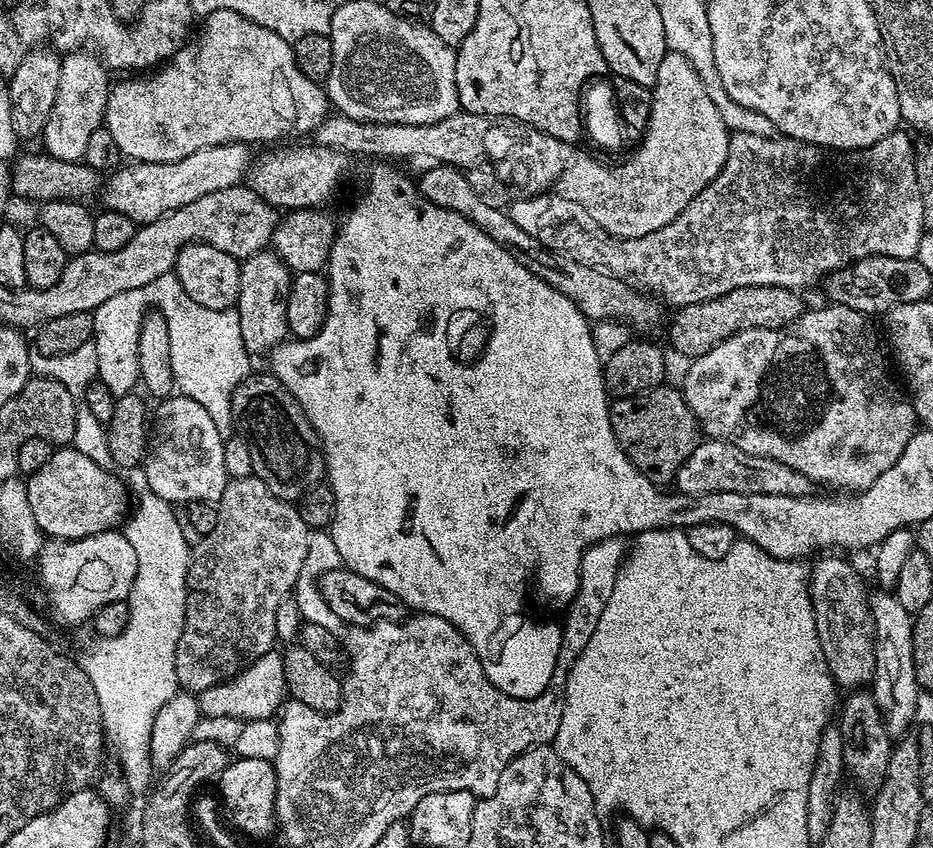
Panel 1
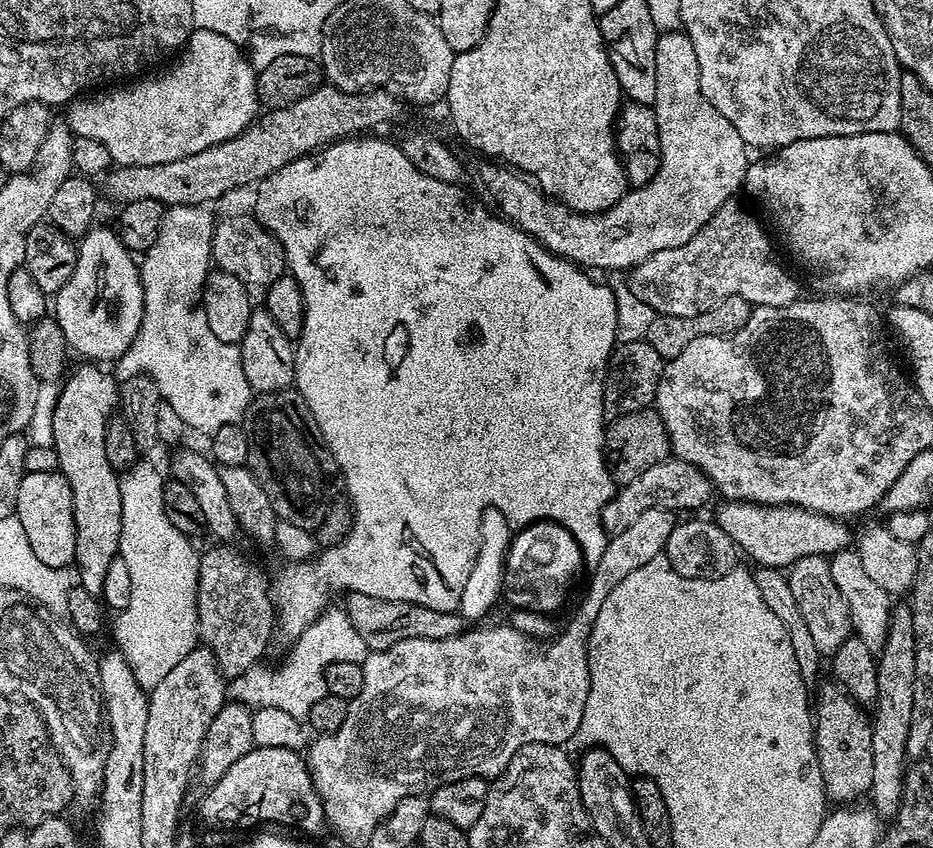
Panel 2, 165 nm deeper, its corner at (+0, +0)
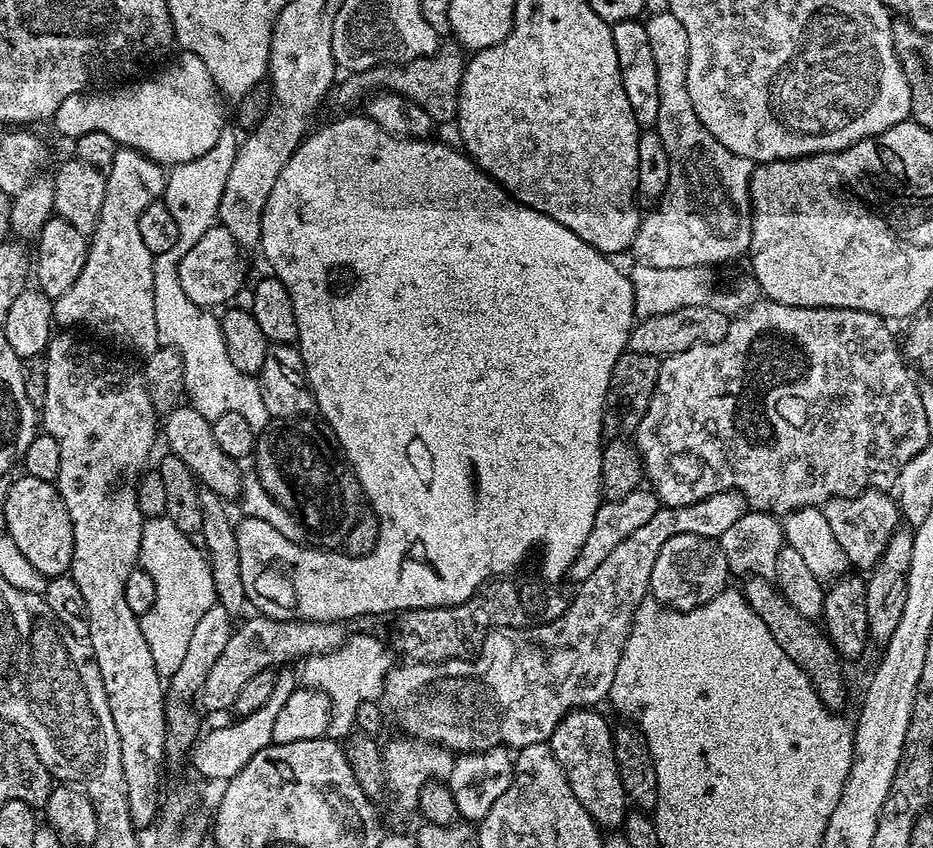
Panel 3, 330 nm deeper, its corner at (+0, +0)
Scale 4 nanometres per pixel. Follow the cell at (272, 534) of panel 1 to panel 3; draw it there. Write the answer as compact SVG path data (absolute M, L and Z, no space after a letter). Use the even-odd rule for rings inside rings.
M181 406L172 412L167 413L162 420L162 436L168 439L167 451L171 455L182 458L186 466L190 466L192 473L196 475L201 485L209 487L225 502L232 502L239 497L240 489L244 487L245 477L240 477L241 465L235 460L231 460L226 454L222 454L222 449L218 442L214 442L212 433L212 421L207 420L198 410L191 406Z

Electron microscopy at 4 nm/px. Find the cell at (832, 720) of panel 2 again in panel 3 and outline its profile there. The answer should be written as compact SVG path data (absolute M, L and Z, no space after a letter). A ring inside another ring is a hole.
M750 576L743 584L742 591L750 610L754 610L754 614L758 614L762 622L766 622L766 630L770 630L770 634L774 634L774 642L778 642L778 646L786 650L786 658L794 661L808 675L820 701L830 709L843 709L840 707L844 704L844 676L836 665L838 663L836 649L828 641L823 627L802 618L802 614L798 614L798 610L794 610L794 606L786 602L786 598L775 583Z

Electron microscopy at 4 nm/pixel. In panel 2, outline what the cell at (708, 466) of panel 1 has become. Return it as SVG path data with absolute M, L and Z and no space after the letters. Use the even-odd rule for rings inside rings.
M669 458L658 462L658 466L650 466L643 474L638 474L634 482L623 485L608 499L606 506L600 512L600 521L609 537L617 536L634 518L646 514L651 508L665 508L677 514L684 514L687 508L700 508L708 499L714 496L714 489L708 475L698 470L690 462Z

